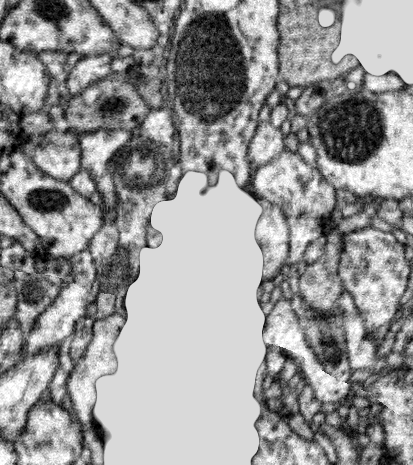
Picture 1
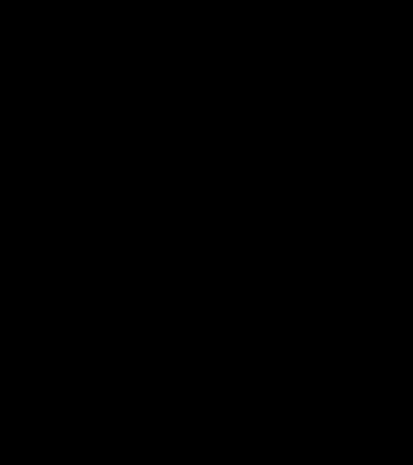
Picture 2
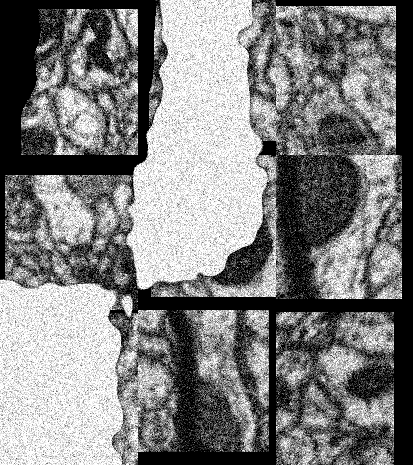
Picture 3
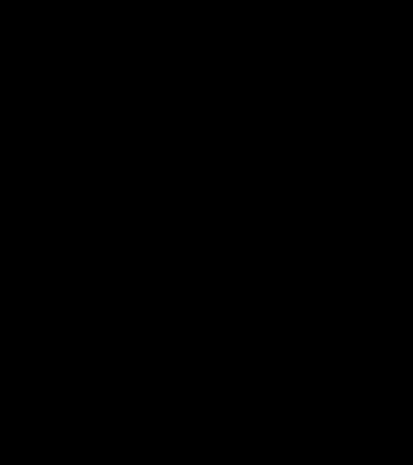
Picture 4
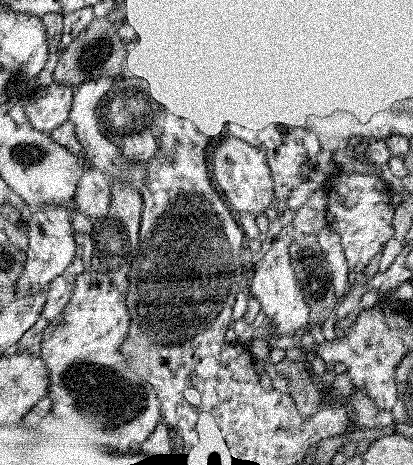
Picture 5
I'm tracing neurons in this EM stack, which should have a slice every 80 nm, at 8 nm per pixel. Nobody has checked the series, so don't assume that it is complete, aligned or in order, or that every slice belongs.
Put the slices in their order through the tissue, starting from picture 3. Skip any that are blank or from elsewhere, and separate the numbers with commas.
3, 1, 5

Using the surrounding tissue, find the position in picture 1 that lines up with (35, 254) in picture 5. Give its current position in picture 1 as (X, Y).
(67, 293)

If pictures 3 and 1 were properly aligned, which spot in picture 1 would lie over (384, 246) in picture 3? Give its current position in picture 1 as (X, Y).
(269, 132)

